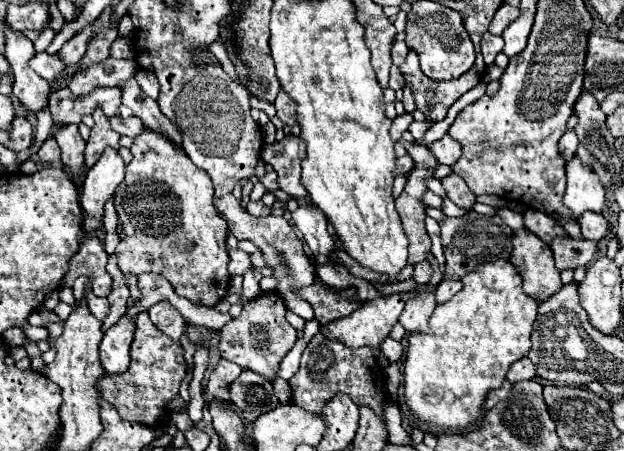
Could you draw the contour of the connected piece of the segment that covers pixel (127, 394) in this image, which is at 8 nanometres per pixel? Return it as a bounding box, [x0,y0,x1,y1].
[96,313,186,427]

